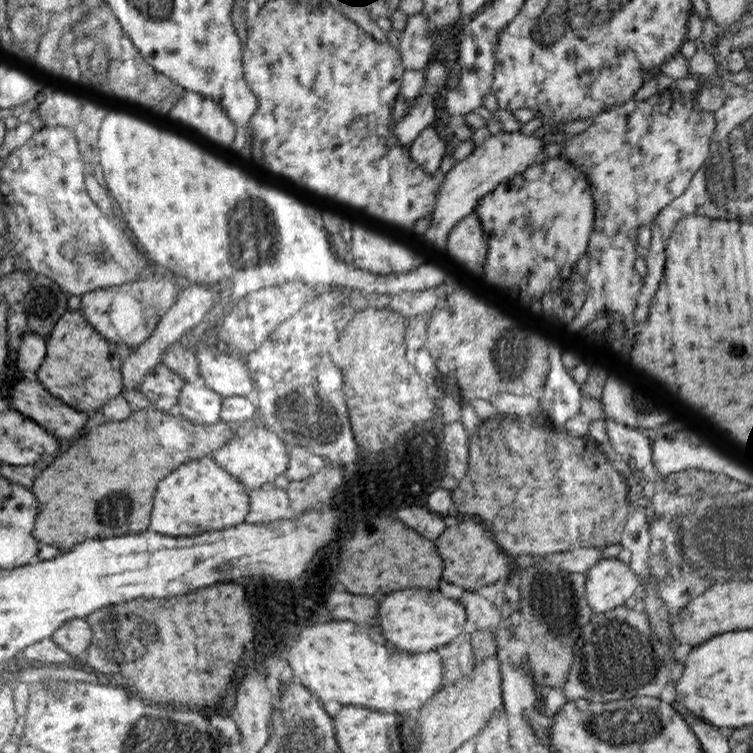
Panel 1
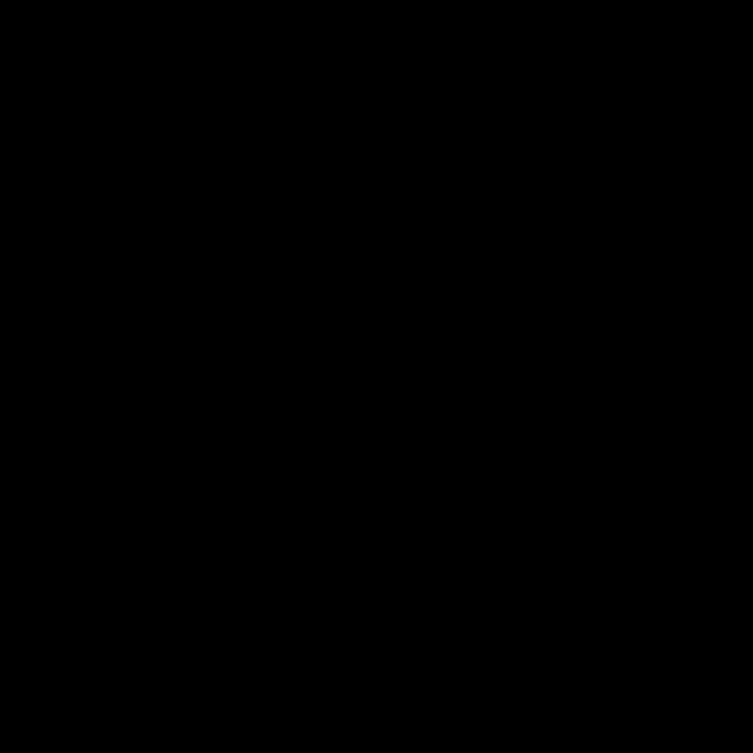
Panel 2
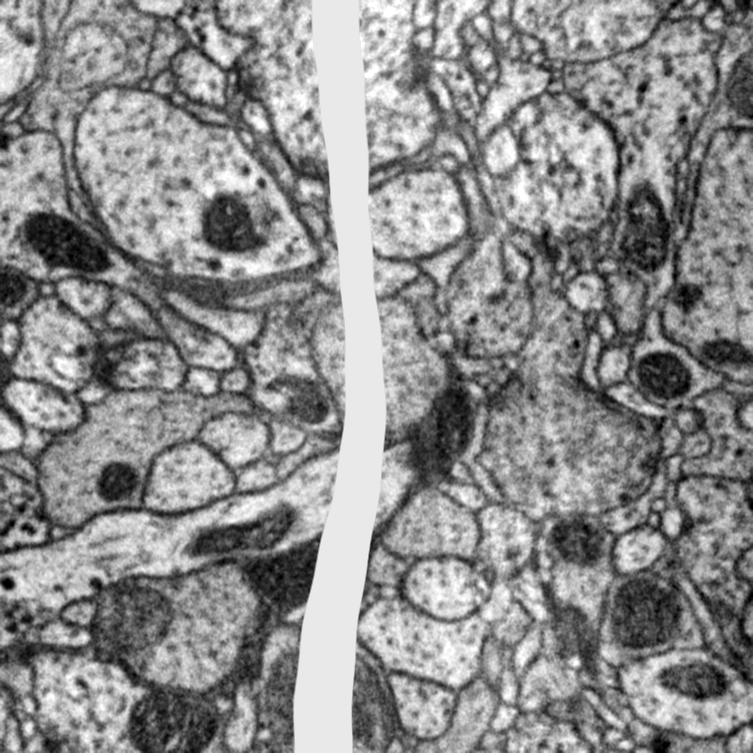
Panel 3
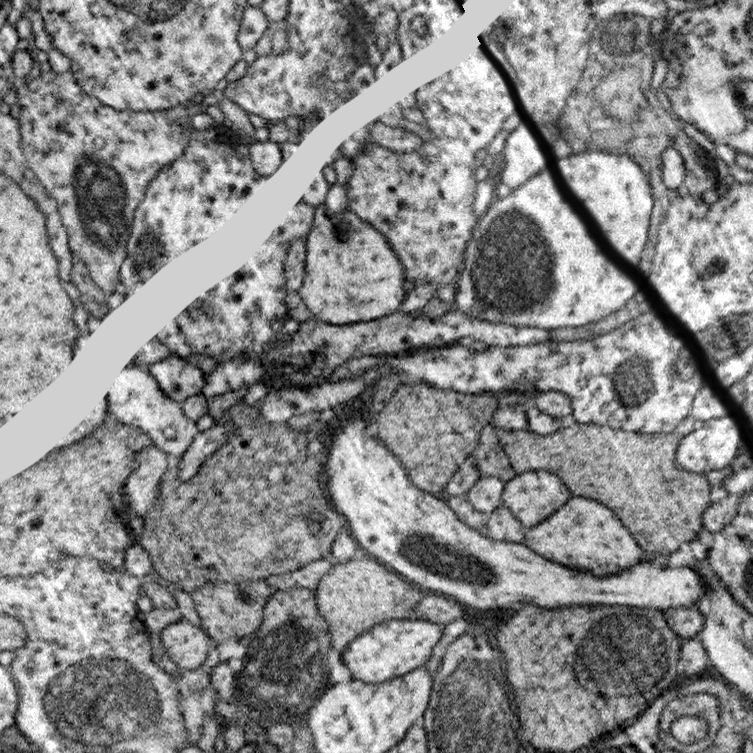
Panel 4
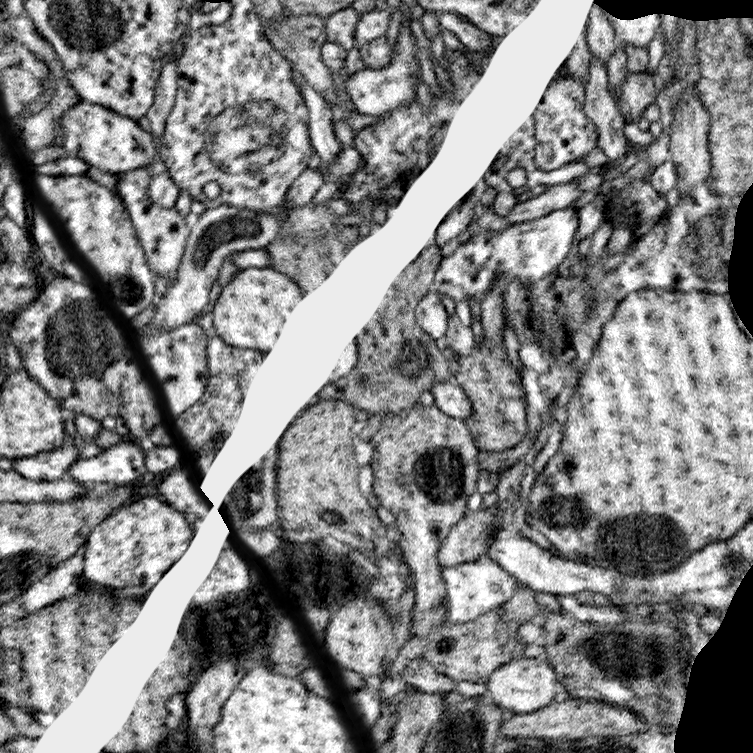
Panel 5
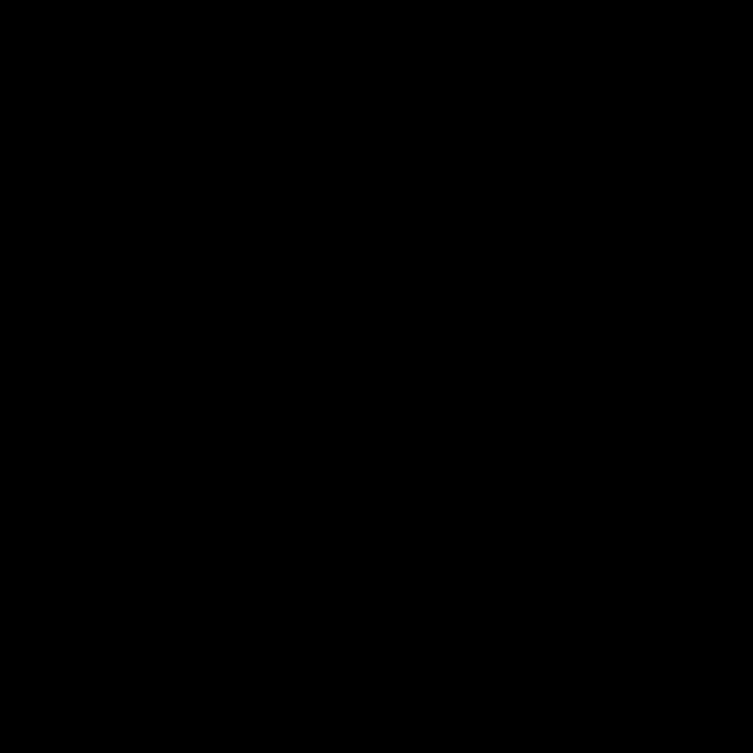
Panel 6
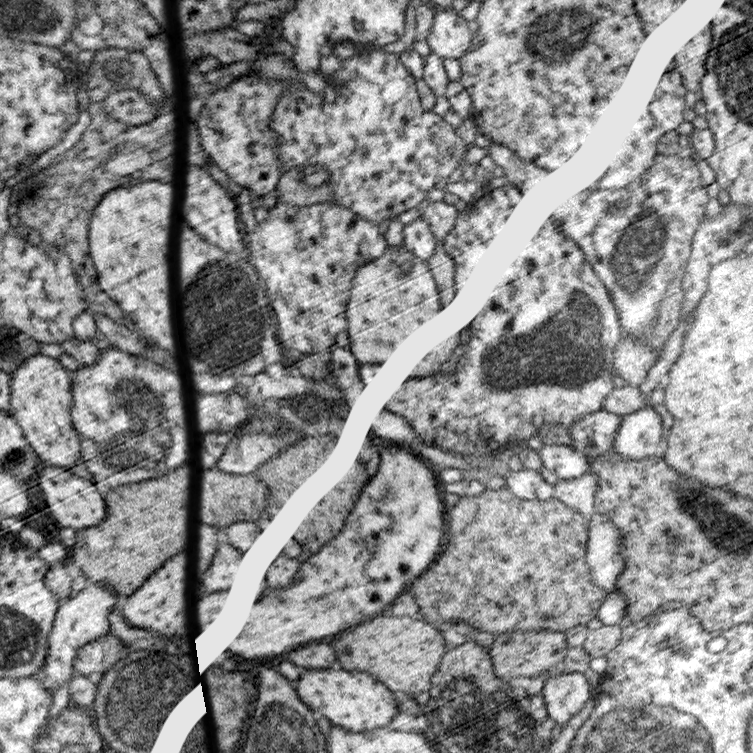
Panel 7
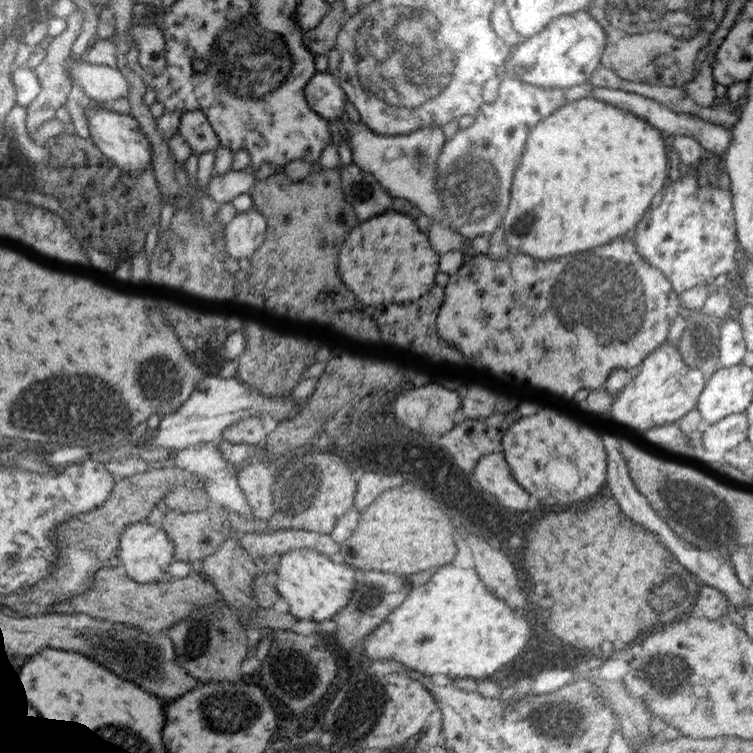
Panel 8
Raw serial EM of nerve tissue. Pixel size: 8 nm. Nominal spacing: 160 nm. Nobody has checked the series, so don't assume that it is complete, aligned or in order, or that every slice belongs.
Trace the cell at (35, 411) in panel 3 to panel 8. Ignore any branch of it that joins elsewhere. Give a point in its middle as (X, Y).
(729, 392)

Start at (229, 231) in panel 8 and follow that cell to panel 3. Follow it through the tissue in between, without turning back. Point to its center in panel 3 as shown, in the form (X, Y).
(501, 152)

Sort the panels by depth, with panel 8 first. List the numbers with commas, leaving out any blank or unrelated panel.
8, 5, 1, 3, 4, 7

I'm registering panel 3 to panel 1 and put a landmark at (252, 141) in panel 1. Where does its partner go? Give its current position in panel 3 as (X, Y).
(239, 81)

